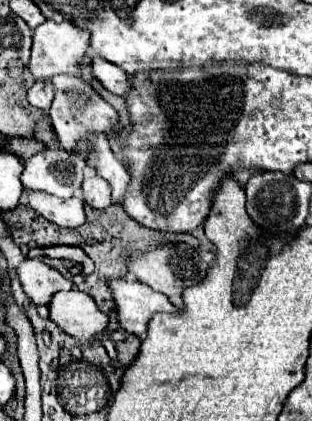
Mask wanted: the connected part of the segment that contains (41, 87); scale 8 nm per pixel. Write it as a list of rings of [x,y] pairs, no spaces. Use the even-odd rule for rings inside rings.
[[[37,80],[27,92],[27,100],[31,106],[47,112],[53,102],[53,86],[47,80]]]

